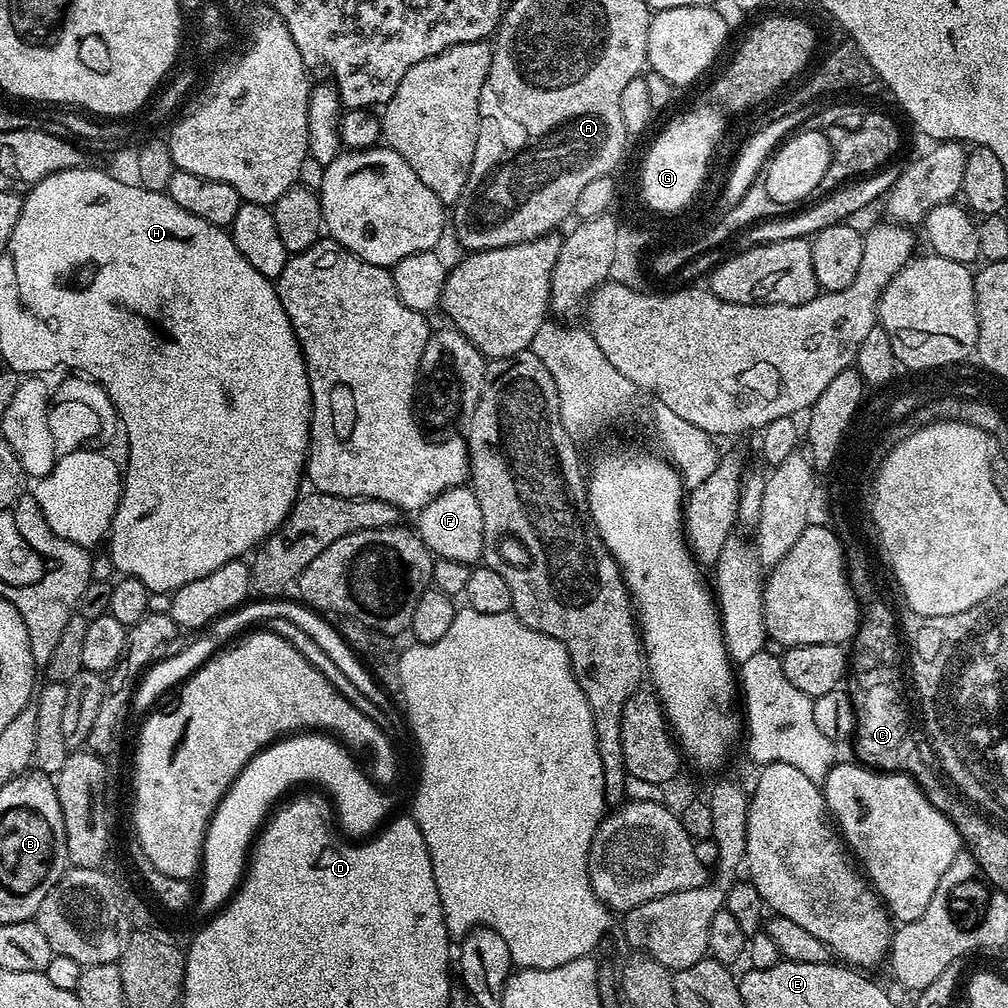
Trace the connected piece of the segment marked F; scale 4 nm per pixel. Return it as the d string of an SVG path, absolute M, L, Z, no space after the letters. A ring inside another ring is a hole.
M461 486L446 490L415 513L414 520L416 520L416 524L414 523L416 535L428 547L433 557L462 562L469 566L475 565L483 557L482 506L478 506L478 498L473 494L471 487Z

